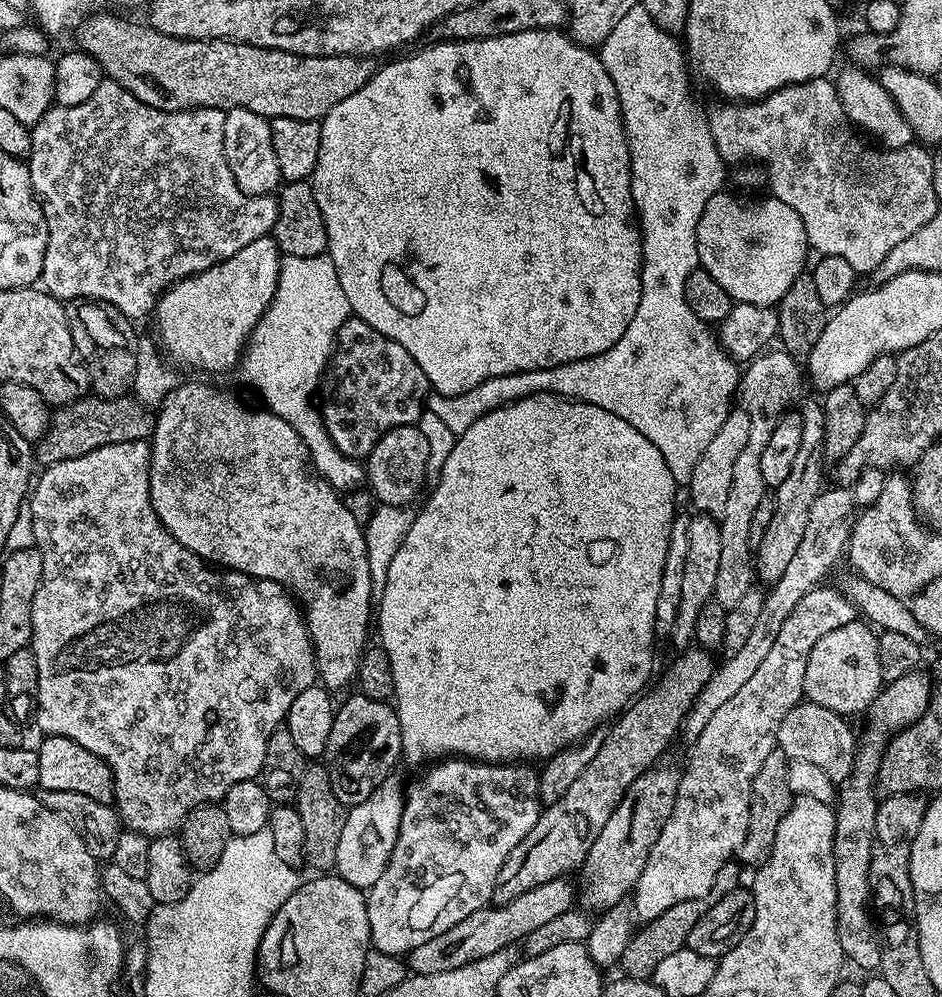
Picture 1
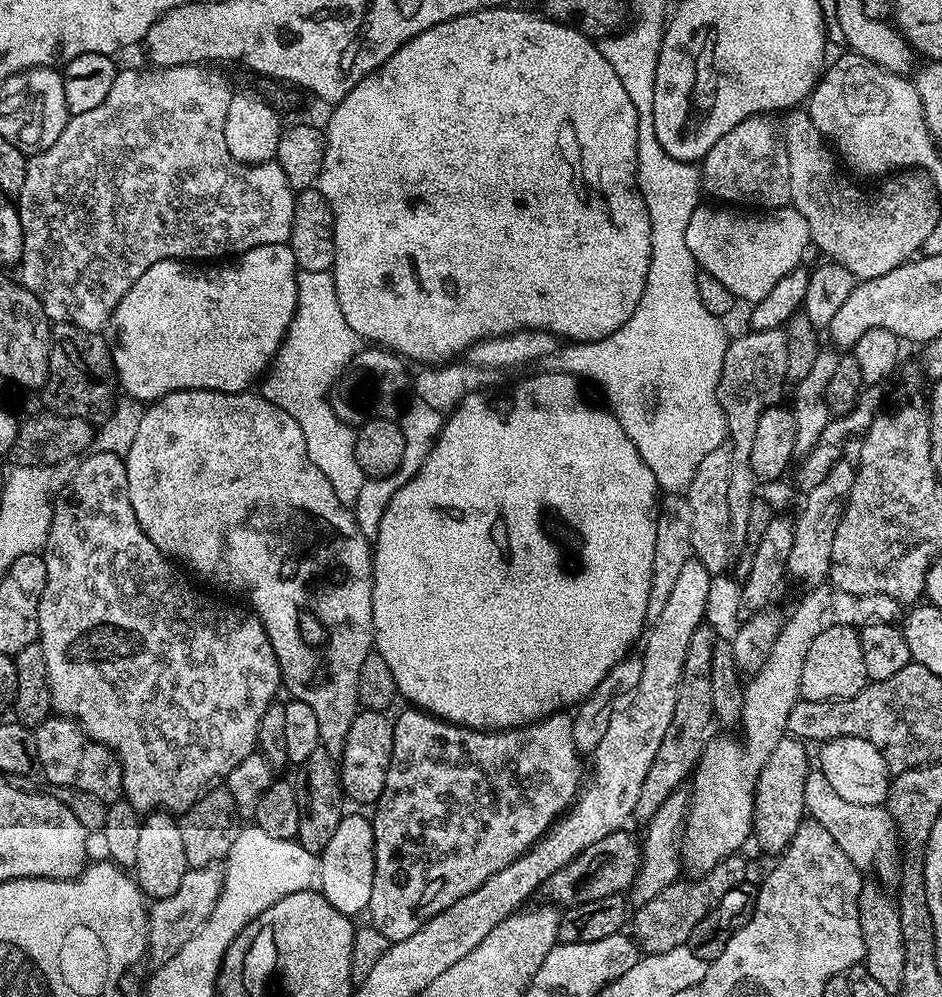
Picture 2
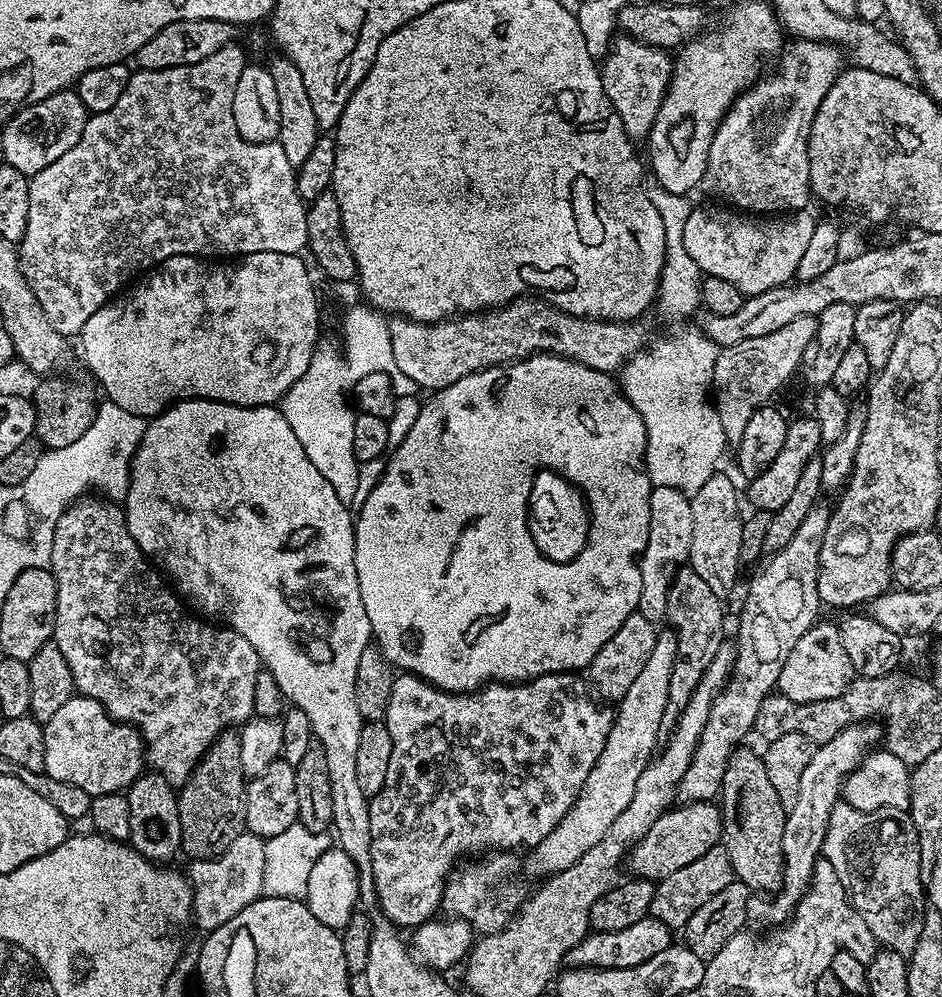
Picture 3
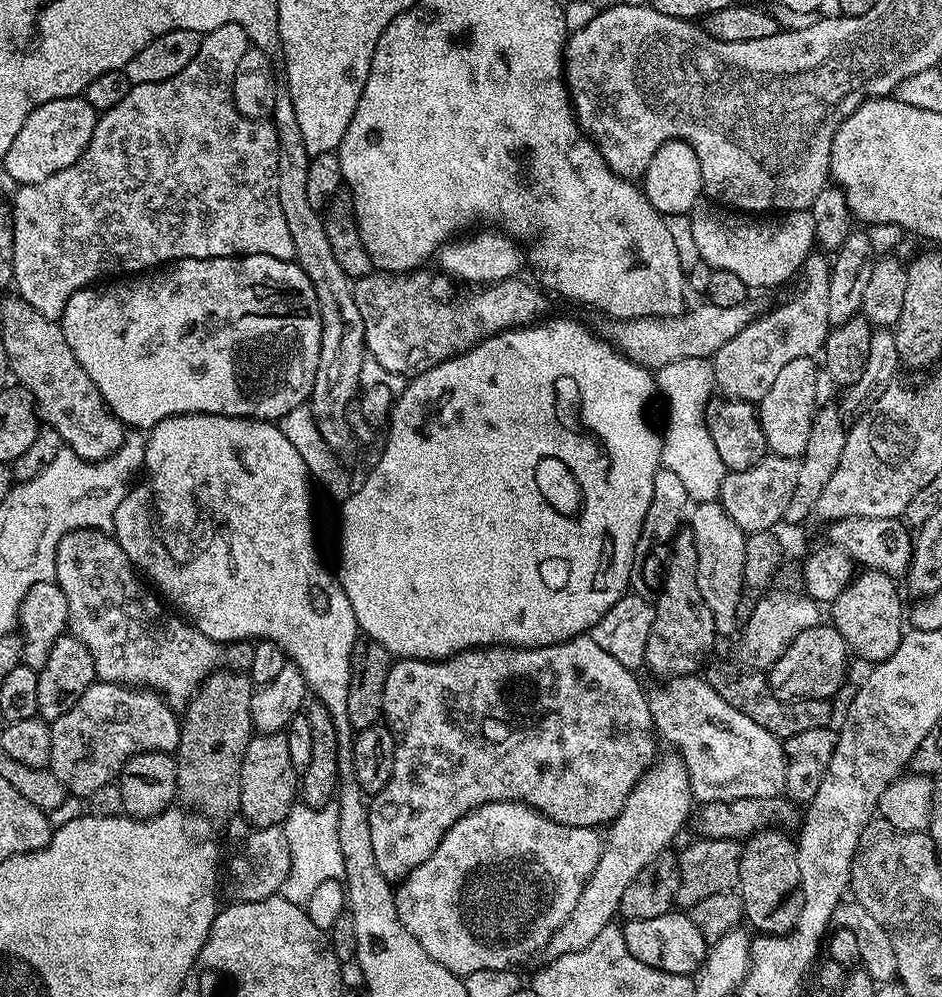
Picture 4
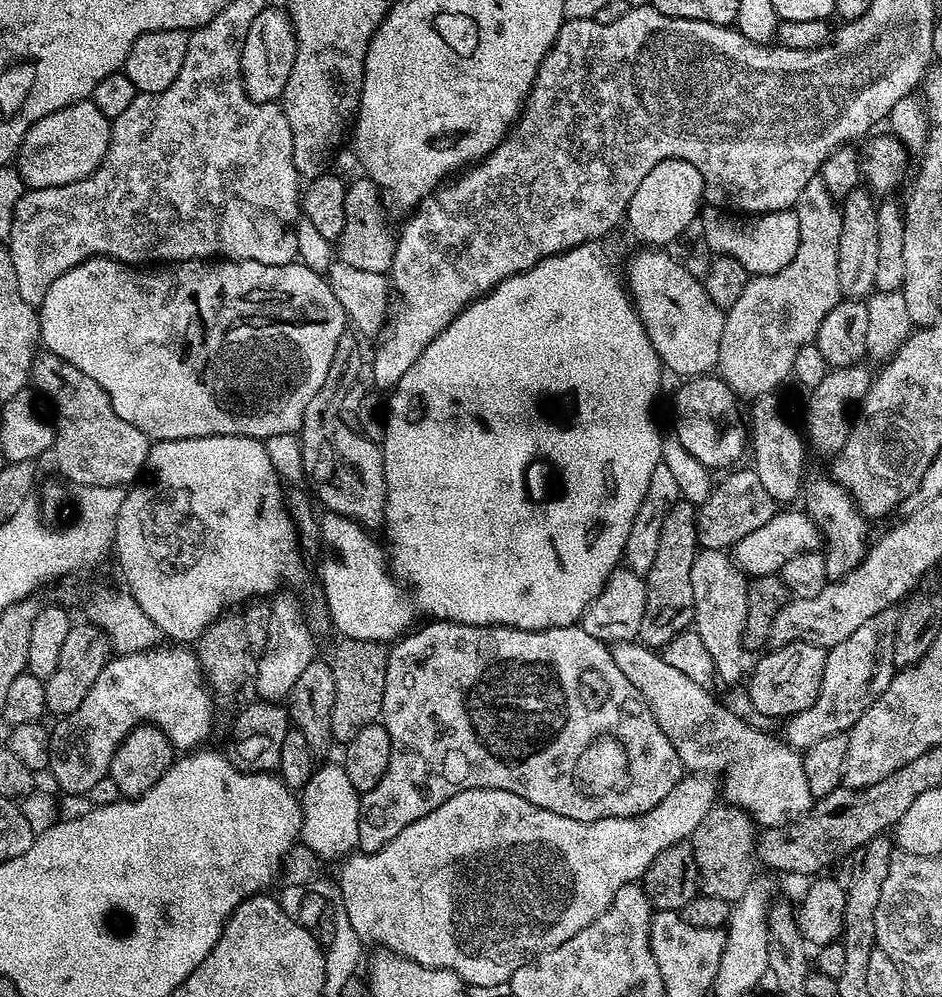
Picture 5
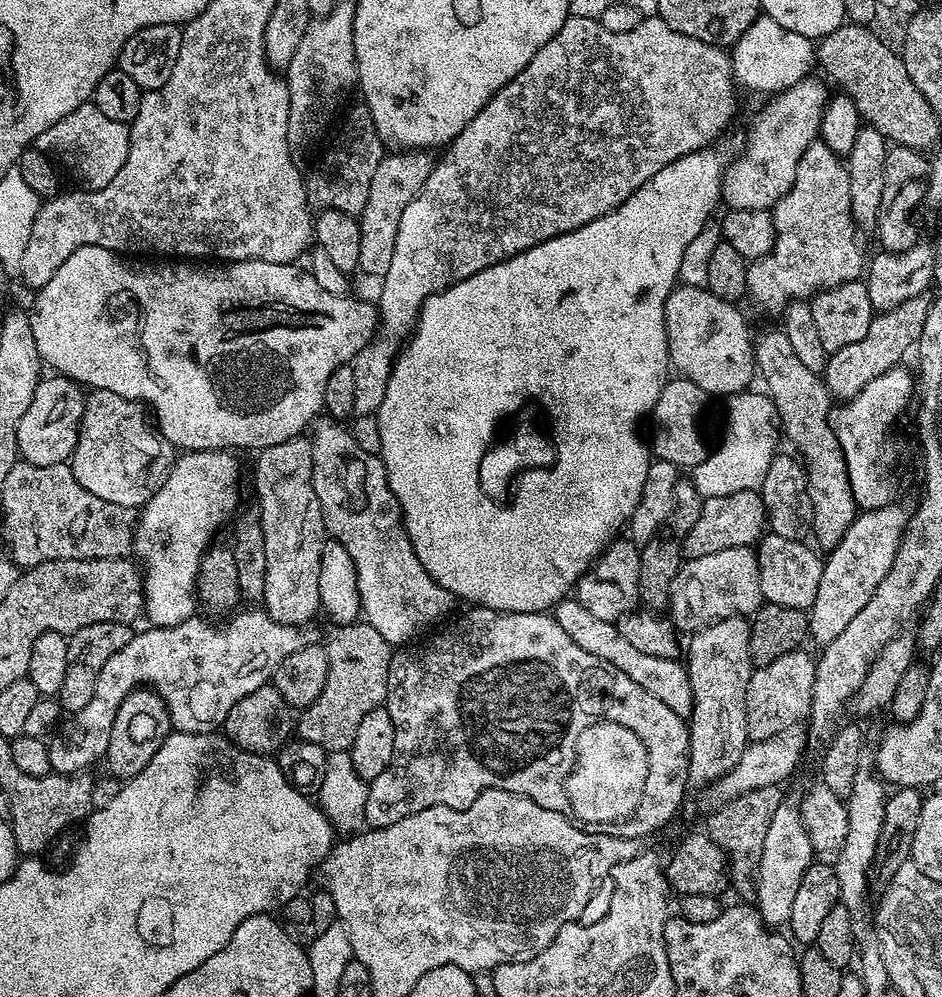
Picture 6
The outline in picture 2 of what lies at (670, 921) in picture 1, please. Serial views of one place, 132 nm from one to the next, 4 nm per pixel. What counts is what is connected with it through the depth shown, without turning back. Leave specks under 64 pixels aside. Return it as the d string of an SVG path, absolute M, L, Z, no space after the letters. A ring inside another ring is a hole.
M737 854L722 858L714 870L710 870L705 876L695 878L681 878L675 880L662 894L650 898L630 916L630 932L641 953L653 956L654 954L666 954L666 950L683 948L687 945L690 934L694 934L694 926L710 914L710 910L729 890L741 887L748 876L748 864L743 860L743 855Z

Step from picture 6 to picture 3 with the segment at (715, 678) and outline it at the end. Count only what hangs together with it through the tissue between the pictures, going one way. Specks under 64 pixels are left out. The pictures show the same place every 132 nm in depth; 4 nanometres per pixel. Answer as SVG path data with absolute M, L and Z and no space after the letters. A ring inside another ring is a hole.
M711 476L702 485L702 490L691 493L692 513L694 514L694 538L690 538L688 564L703 578L706 586L714 590L718 597L726 594L736 584L736 575L742 571L738 546L742 546L742 526L740 500L736 497L736 484L728 476Z

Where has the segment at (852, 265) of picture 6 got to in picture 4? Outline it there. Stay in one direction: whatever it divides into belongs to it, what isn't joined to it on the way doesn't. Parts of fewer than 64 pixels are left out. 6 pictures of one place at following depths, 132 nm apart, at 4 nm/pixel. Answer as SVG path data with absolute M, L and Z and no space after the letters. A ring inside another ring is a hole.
M813 254L804 263L802 277L804 276L804 289L797 296L789 298L785 304L780 304L777 308L772 308L768 313L757 315L755 320L751 320L742 330L742 334L734 334L722 350L718 350L715 356L711 357L712 374L714 384L720 388L725 397L730 400L746 400L749 402L759 402L766 394L767 390L774 383L781 369L786 363L793 360L804 362L808 357L815 357L824 347L824 340L828 337L830 325L826 318L826 294L828 293L828 274L830 271L830 260L827 255Z

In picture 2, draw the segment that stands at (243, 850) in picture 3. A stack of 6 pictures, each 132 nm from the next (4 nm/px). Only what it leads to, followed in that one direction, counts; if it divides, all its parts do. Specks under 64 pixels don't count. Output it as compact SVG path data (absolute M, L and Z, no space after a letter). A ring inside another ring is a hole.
M213 866L210 868L189 868L188 872L182 878L182 882L179 883L178 890L174 890L174 894L170 894L170 898L162 898L161 900L154 900L148 904L148 951L146 953L147 963L150 962L152 963L152 966L159 966L168 962L168 960L170 960L170 958L172 958L174 954L178 953L178 950L181 950L182 946L186 945L186 942L190 941L192 935L202 930L203 924L208 921L208 919L210 918L210 914L214 910L214 906L218 902L218 898L220 897L220 891L222 890L223 885L224 885L224 874L219 867Z

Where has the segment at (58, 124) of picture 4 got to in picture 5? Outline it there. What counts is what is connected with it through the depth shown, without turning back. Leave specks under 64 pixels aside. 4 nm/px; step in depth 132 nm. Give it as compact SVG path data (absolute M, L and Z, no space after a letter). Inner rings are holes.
M91 99L79 100L77 104L66 106L62 110L54 110L54 114L46 114L46 118L38 118L38 122L34 122L34 126L30 126L30 130L24 135L24 141L20 143L20 151L14 157L14 167L19 172L21 178L24 179L25 189L49 188L50 186L66 186L70 182L78 182L82 178L86 178L90 174L94 174L94 170L102 162L102 158L106 158L106 150L110 146L110 134L112 126L109 120L102 114L102 110L98 110L98 106L92 104Z

